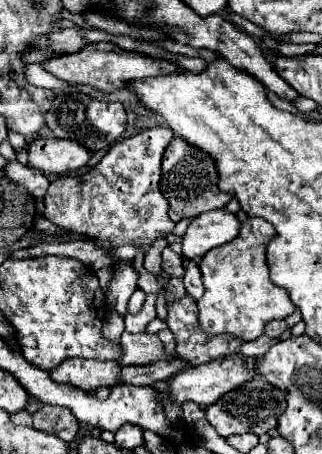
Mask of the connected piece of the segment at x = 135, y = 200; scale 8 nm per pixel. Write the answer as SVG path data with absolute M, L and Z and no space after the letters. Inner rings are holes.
M156 126L150 130L144 130L132 138L126 140L118 140L108 154L86 174L82 176L60 176L56 178L46 196L44 196L44 216L70 230L70 232L80 232L80 234L88 234L90 238L96 238L100 242L112 242L112 246L120 246L120 244L152 244L154 240L162 238L164 232L172 232L174 222L168 218L168 202L166 198L160 194L160 162L162 162L162 154L166 144L170 144L170 140L174 138L172 130L166 126Z

